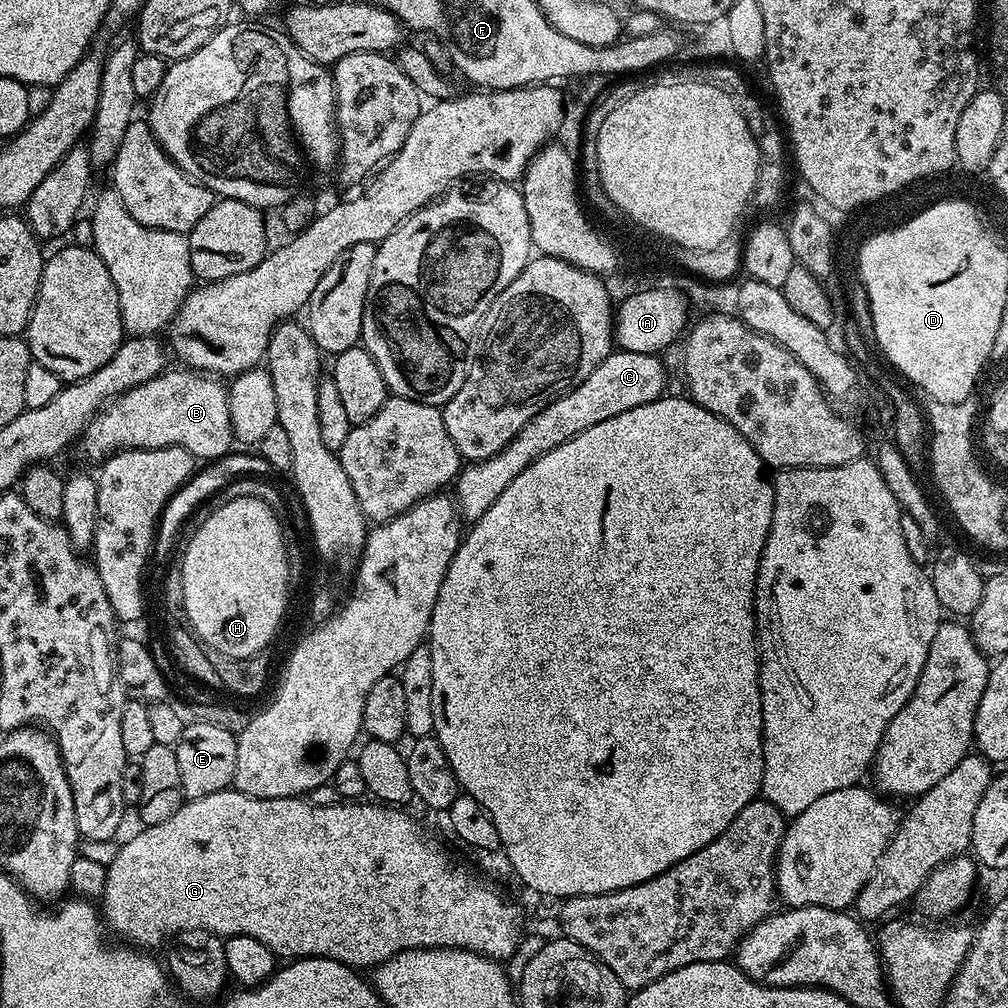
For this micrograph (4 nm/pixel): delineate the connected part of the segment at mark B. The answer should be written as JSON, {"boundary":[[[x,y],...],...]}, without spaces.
{"boundary":[[[165,370],[150,382],[142,382],[142,386],[113,396],[84,427],[79,441],[81,454],[95,462],[103,462],[113,452],[126,448],[185,448],[200,462],[227,455],[234,445],[227,387],[211,375],[183,371]]]}

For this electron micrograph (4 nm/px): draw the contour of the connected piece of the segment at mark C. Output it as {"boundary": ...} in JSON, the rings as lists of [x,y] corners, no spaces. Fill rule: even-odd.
{"boundary":[[[613,350],[574,390],[562,394],[550,406],[543,408],[509,444],[505,444],[498,454],[485,460],[477,460],[461,467],[460,475],[454,481],[454,499],[463,519],[475,522],[498,502],[498,494],[533,464],[542,454],[562,446],[574,434],[582,434],[582,430],[590,430],[590,426],[598,426],[598,422],[606,422],[606,418],[614,418],[614,414],[626,414],[626,410],[634,410],[634,406],[642,406],[646,402],[654,402],[665,395],[670,372],[665,361],[659,355],[650,352],[625,352]]]}

